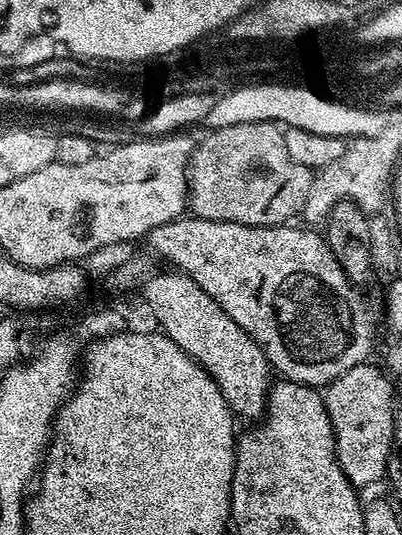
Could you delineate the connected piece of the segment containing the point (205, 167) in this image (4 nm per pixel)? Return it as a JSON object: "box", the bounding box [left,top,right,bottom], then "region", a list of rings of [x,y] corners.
{"box":[187,121,313,225],"region":[[[261,121],[249,123],[233,123],[232,126],[221,127],[220,129],[211,129],[207,134],[208,137],[196,144],[195,150],[191,153],[191,164],[187,167],[187,200],[189,209],[194,216],[210,221],[232,221],[242,225],[281,225],[292,220],[294,215],[302,214],[303,204],[309,199],[311,190],[311,179],[313,170],[297,163],[293,155],[289,155],[288,149],[285,148],[285,135],[283,129],[274,121]]]}

